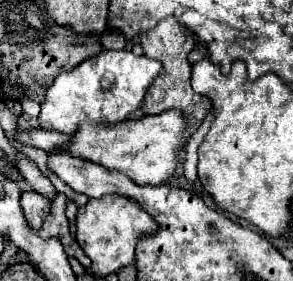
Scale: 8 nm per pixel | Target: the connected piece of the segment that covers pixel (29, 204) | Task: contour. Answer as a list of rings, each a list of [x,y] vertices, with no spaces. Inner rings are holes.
[[[25,192],[21,196],[21,208],[23,208],[23,214],[25,214],[25,220],[27,220],[29,228],[39,230],[45,216],[49,214],[51,202],[45,200],[45,196],[41,196],[37,192]]]

